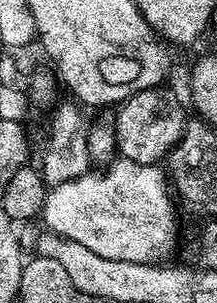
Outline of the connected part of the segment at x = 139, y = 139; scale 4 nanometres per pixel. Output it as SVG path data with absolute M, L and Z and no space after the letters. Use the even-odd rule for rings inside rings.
M164 88L139 91L129 97L116 110L117 119L112 122L117 137L116 152L136 165L157 165L168 158L187 124L185 109Z

